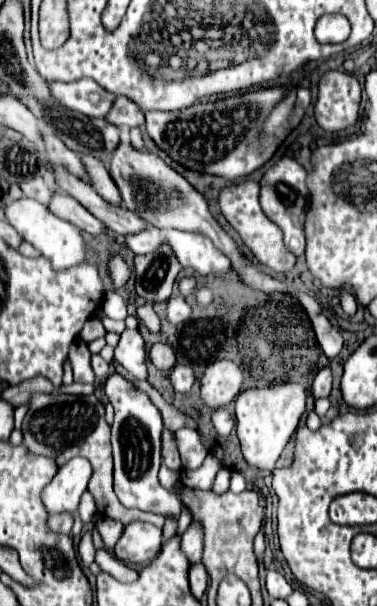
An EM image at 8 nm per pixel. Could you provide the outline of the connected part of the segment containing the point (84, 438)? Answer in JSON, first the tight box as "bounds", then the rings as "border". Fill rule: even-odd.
{"bounds":[22,393,164,527],"border":[[[36,393],[30,399],[30,409],[24,417],[22,423],[22,433],[24,433],[24,445],[32,455],[44,455],[58,465],[64,465],[72,455],[82,455],[92,463],[92,477],[88,483],[87,489],[96,499],[96,507],[100,515],[106,515],[110,519],[116,519],[126,525],[126,521],[142,519],[150,521],[158,527],[164,525],[162,515],[154,513],[142,513],[138,509],[126,509],[113,490],[113,456],[110,449],[110,425],[104,421],[104,405],[94,397],[76,397],[76,395],[44,395]],[[78,415],[80,415],[80,425],[78,425]]]}

